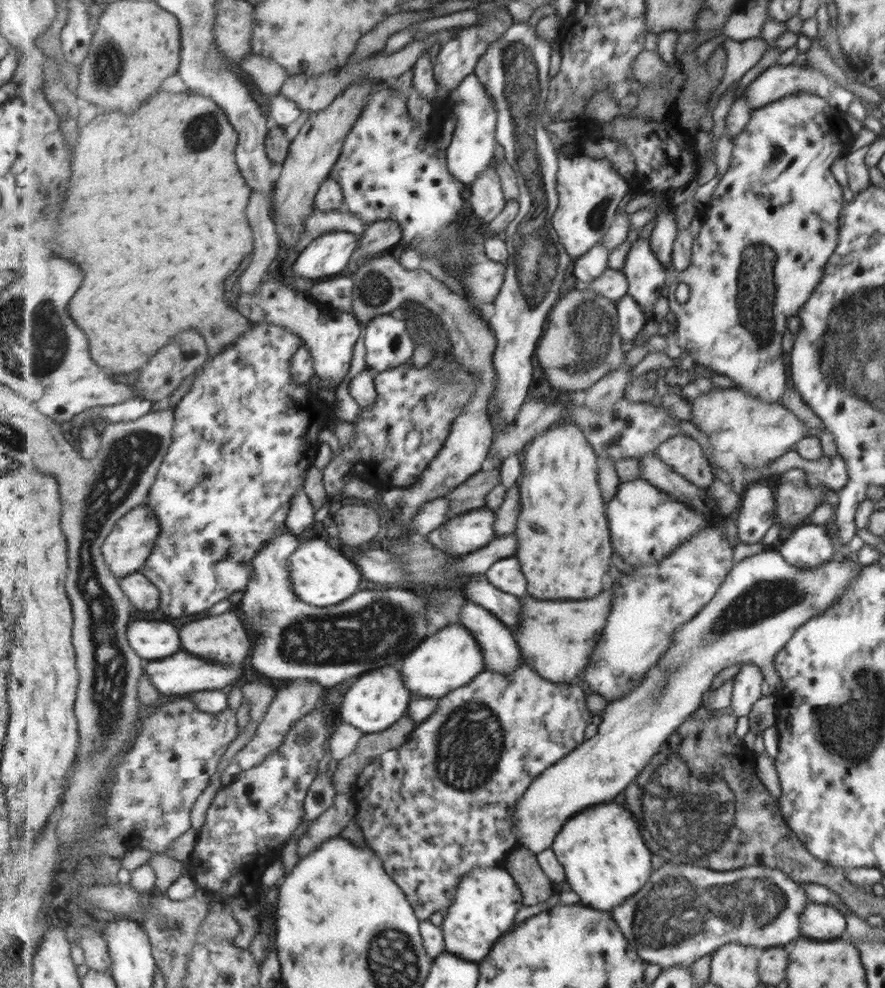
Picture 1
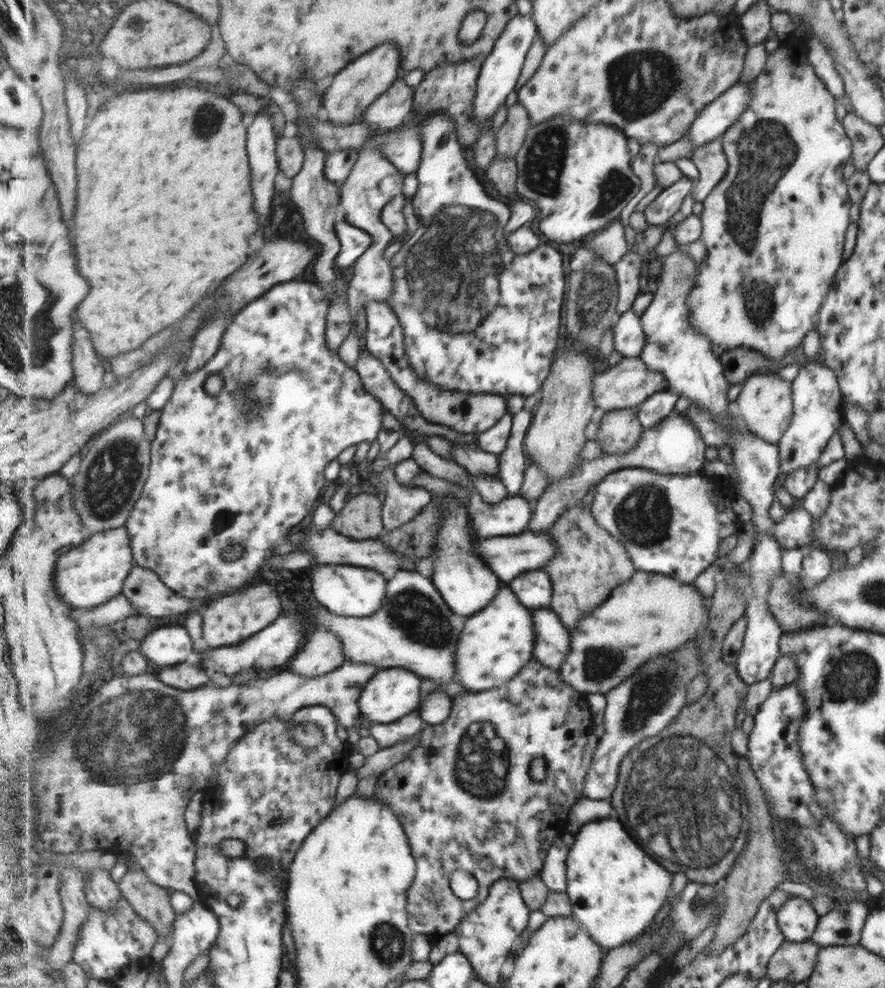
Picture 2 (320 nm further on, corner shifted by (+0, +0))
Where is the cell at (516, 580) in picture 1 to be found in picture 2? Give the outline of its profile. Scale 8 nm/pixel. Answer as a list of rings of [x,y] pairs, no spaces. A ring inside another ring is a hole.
[[[545,570],[524,573],[511,581],[509,586],[528,609],[550,608],[554,597],[554,582]]]

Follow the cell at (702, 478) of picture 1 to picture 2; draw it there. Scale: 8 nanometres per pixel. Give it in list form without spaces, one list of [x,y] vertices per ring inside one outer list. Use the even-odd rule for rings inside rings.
[[[671,390],[659,391],[638,407],[638,415],[646,431],[653,430],[676,408],[680,394]]]

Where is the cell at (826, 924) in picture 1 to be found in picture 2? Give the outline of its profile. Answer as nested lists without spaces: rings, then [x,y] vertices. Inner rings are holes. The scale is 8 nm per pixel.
[[[791,897],[778,912],[778,926],[788,942],[803,942],[814,936],[820,918],[807,899]]]

